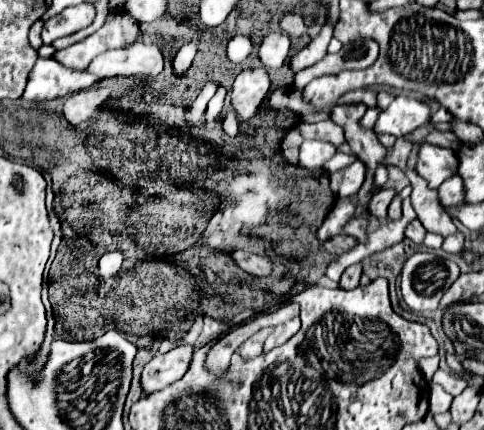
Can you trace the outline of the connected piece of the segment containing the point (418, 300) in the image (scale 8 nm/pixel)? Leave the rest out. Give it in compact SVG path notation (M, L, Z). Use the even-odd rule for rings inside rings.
M419 251L411 255L401 271L401 293L409 309L413 311L435 311L443 293L451 287L451 283L461 275L459 265L441 251Z

